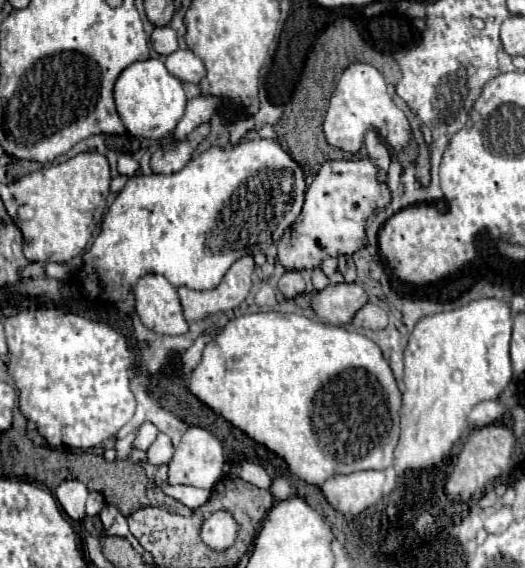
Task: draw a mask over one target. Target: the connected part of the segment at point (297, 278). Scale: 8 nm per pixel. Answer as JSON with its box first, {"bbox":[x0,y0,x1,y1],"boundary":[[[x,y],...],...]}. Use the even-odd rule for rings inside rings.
{"bbox":[277,272,305,298],"boundary":[[[285,272],[281,278],[279,278],[279,284],[277,288],[281,290],[283,296],[287,298],[295,298],[299,294],[305,292],[305,280],[299,272]]]}

